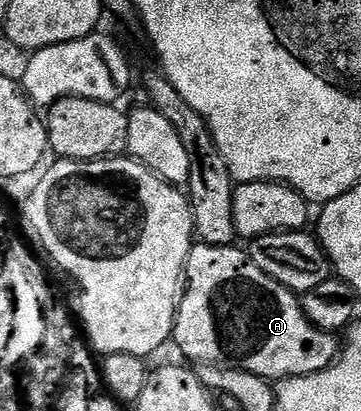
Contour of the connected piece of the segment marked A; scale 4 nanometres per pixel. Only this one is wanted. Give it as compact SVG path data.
M199 242L191 246L188 257L186 258L186 270L184 272L184 290L181 292L178 301L178 315L174 318L174 333L172 336L173 346L178 346L190 359L195 359L198 363L205 365L217 365L223 369L241 369L252 373L256 377L267 381L281 381L284 379L295 379L301 375L311 375L317 371L323 371L326 367L331 367L334 360L340 354L340 339L337 334L322 331L304 313L299 296L295 292L288 290L284 285L280 285L268 273L261 271L254 264L249 254L245 250L237 251L237 246L213 247L207 243Z

